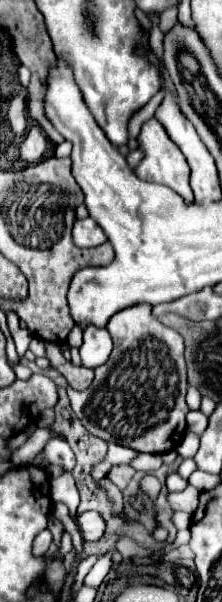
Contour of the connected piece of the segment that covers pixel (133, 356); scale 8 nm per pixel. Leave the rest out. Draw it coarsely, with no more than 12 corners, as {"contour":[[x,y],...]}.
{"contour":[[116,312],[110,358],[67,388],[92,436],[154,454],[186,426],[182,336]]}

